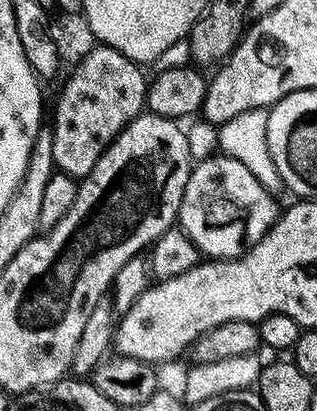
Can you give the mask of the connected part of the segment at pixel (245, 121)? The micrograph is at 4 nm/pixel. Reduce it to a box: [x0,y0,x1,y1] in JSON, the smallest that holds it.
[185,107,285,193]

